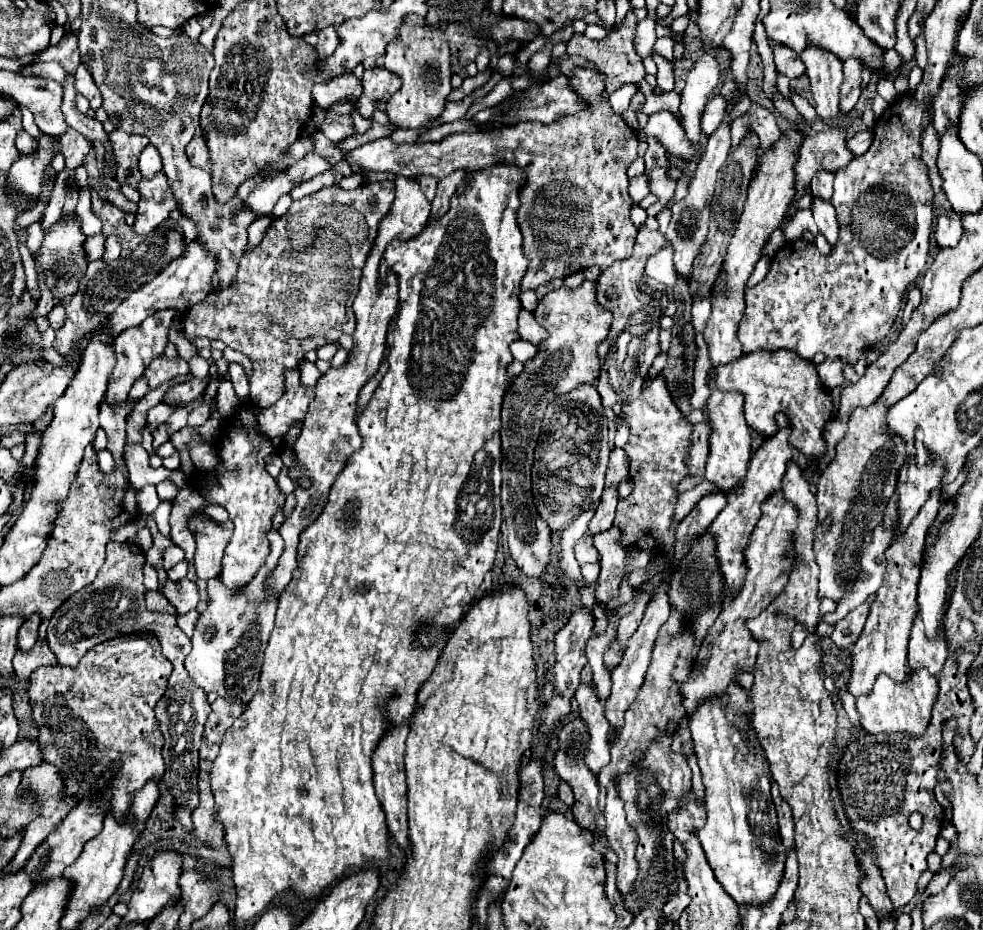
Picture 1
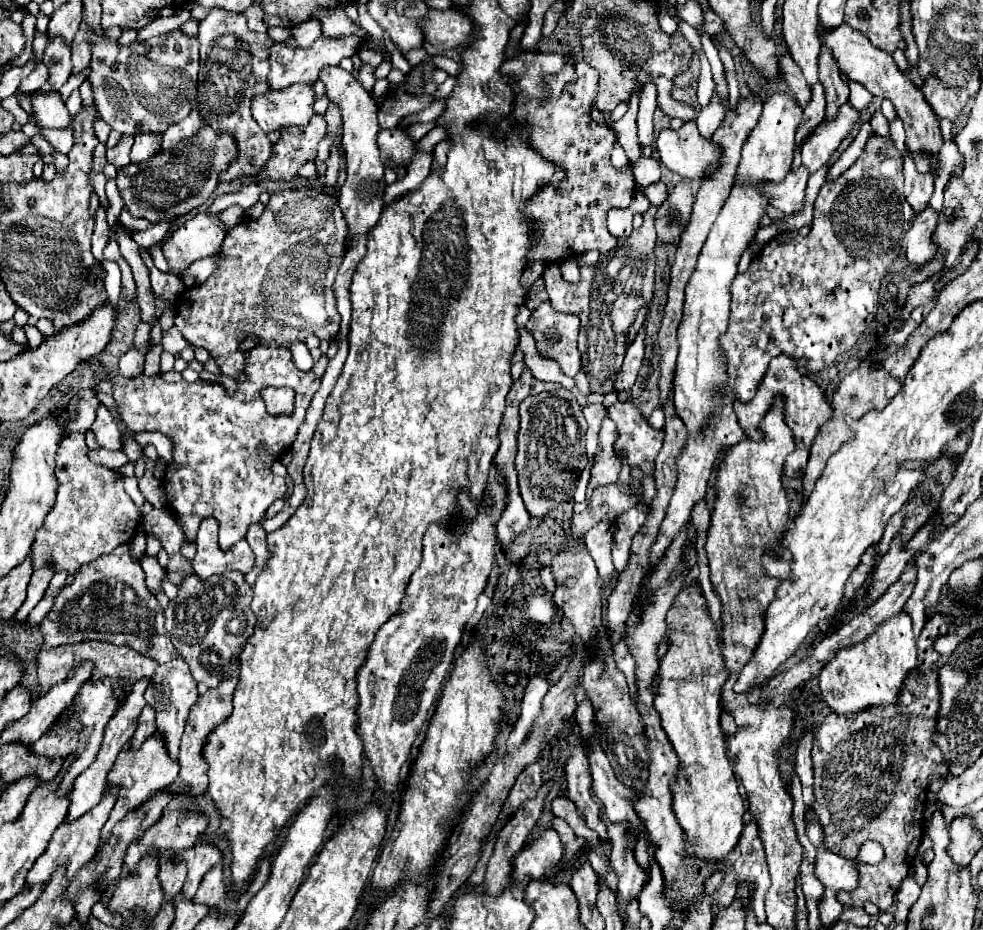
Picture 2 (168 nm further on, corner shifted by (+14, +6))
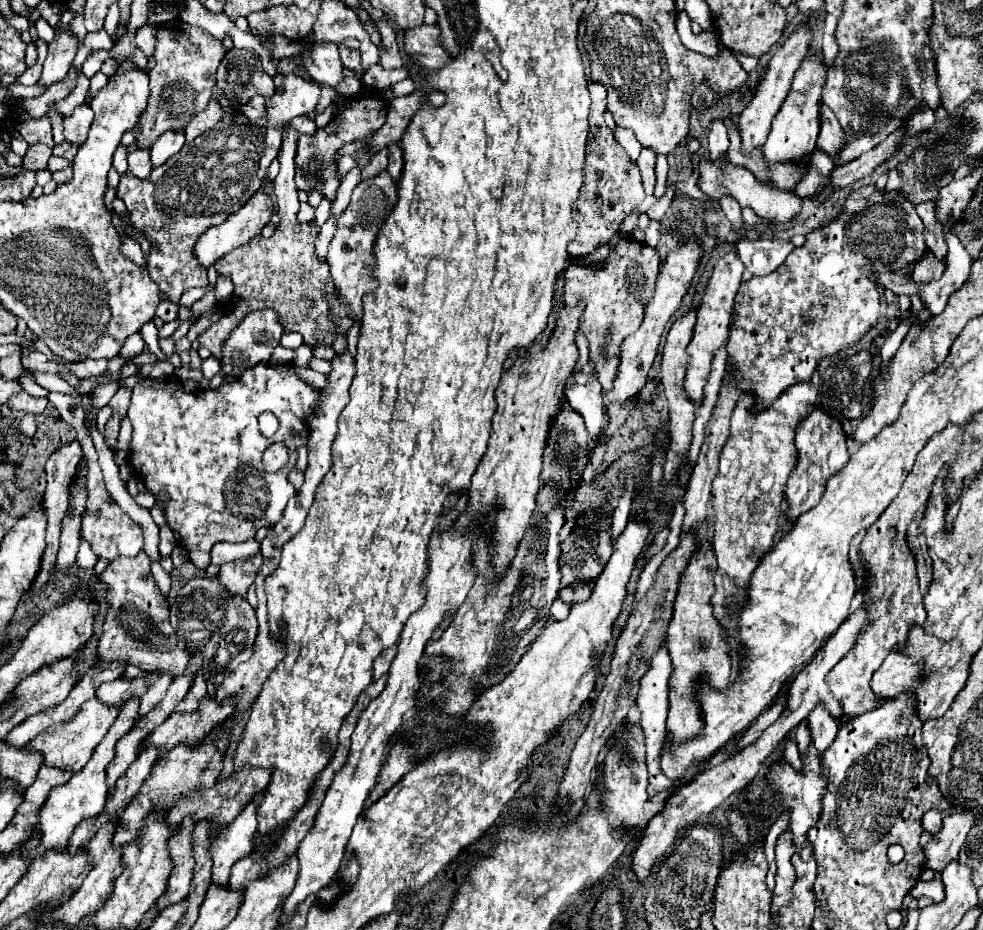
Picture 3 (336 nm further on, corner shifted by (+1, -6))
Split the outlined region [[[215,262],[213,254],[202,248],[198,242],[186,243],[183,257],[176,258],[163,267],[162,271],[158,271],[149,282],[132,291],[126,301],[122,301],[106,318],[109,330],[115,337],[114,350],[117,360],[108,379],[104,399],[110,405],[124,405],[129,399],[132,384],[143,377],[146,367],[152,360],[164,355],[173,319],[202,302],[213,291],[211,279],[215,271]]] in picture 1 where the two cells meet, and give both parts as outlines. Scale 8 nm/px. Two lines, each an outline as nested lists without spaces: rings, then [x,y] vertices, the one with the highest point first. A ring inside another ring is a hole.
[[[196,241],[186,243],[186,250],[183,257],[176,258],[170,264],[158,271],[154,277],[149,279],[140,288],[132,291],[118,305],[118,308],[109,314],[106,322],[114,337],[121,334],[123,330],[138,326],[143,320],[153,314],[155,310],[173,309],[179,310],[180,315],[190,310],[190,307],[199,304],[211,291],[213,291],[211,279],[215,271],[216,259],[208,250],[202,248]]]
[[[155,310],[141,324],[123,330],[119,336],[115,337],[114,350],[117,361],[114,370],[111,371],[110,379],[108,379],[108,387],[104,399],[110,405],[124,405],[129,399],[128,394],[132,384],[138,378],[143,377],[146,367],[152,363],[152,360],[164,355],[165,348],[169,343],[170,325],[174,323],[173,319],[176,316],[180,316],[179,310]]]

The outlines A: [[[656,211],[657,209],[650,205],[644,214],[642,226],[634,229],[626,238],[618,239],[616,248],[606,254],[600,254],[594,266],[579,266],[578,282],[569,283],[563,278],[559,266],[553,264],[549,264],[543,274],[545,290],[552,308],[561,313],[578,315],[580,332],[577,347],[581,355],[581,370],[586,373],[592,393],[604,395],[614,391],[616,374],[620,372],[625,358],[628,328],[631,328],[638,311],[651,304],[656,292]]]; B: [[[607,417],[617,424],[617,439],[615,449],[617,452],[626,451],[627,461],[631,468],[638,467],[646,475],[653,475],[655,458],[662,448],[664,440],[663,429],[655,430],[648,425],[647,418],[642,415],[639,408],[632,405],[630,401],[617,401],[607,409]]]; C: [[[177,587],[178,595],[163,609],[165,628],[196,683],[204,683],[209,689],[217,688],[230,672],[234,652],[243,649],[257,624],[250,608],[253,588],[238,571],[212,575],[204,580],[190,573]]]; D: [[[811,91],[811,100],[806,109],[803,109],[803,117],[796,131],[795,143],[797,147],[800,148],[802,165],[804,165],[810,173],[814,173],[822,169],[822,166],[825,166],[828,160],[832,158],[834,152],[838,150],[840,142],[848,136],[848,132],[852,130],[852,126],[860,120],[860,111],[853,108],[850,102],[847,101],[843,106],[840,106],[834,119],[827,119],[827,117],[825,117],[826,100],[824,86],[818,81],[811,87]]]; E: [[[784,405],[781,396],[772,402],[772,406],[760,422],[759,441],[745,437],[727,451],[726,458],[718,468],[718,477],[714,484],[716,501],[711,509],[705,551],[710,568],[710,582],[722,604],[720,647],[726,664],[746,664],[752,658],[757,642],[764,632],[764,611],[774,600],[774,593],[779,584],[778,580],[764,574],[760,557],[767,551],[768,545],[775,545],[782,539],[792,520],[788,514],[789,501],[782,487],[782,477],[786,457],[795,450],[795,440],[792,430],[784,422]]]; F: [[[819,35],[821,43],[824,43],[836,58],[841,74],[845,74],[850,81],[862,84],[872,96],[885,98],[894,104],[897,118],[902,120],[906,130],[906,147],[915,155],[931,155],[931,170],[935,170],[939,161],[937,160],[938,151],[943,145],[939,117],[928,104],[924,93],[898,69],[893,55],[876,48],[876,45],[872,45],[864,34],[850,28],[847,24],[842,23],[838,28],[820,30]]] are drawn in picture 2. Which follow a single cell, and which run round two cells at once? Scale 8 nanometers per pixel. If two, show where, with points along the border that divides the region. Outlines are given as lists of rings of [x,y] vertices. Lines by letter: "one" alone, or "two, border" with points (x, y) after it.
A: one
B: one
C: one
D: two, border (825, 117), (811, 132), (800, 147)
E: one
F: one

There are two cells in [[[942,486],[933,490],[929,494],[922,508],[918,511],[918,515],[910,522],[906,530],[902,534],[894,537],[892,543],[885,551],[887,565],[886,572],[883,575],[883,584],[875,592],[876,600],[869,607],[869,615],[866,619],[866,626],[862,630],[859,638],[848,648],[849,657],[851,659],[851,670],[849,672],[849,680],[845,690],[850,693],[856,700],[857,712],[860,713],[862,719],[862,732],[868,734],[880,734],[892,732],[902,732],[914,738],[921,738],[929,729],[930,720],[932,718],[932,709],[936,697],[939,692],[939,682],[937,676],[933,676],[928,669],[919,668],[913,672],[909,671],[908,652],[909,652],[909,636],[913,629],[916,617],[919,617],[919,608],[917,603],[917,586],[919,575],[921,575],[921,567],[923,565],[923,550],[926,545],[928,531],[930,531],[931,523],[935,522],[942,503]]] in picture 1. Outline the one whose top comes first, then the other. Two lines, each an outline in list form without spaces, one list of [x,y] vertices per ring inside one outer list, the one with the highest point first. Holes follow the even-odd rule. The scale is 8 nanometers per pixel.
[[[942,486],[929,494],[929,498],[918,511],[918,515],[914,517],[913,522],[910,522],[902,534],[894,537],[893,542],[885,551],[887,565],[883,575],[883,584],[875,592],[876,600],[869,607],[869,615],[862,634],[848,648],[851,670],[845,690],[855,699],[870,695],[876,678],[881,674],[895,682],[902,682],[910,673],[908,666],[909,636],[916,617],[919,617],[917,586],[924,561],[923,550],[931,523],[935,522],[938,511],[943,506]]]
[[[925,668],[910,672],[907,679],[902,682],[895,682],[884,674],[879,675],[870,695],[855,700],[857,712],[862,717],[862,732],[868,734],[902,732],[910,737],[921,738],[929,729],[938,692],[937,676],[933,676]]]

